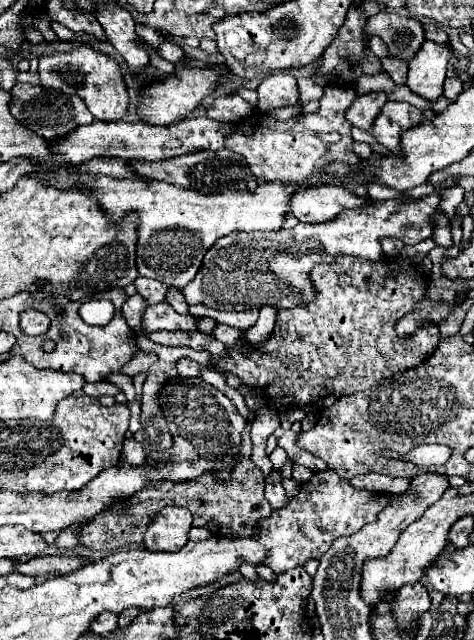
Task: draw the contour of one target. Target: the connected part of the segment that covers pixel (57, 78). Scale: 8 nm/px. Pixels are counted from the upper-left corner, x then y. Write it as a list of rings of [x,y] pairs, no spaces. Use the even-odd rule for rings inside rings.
[[[75,44],[69,52],[55,52],[39,58],[39,80],[45,88],[65,94],[77,94],[85,100],[89,112],[103,122],[113,122],[125,116],[129,106],[125,74],[115,58],[93,50],[89,44]]]

